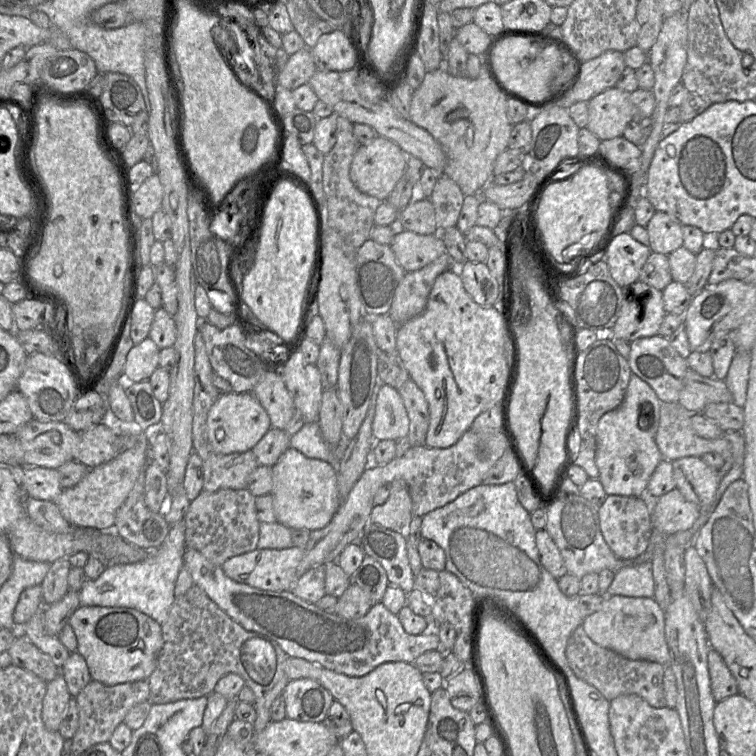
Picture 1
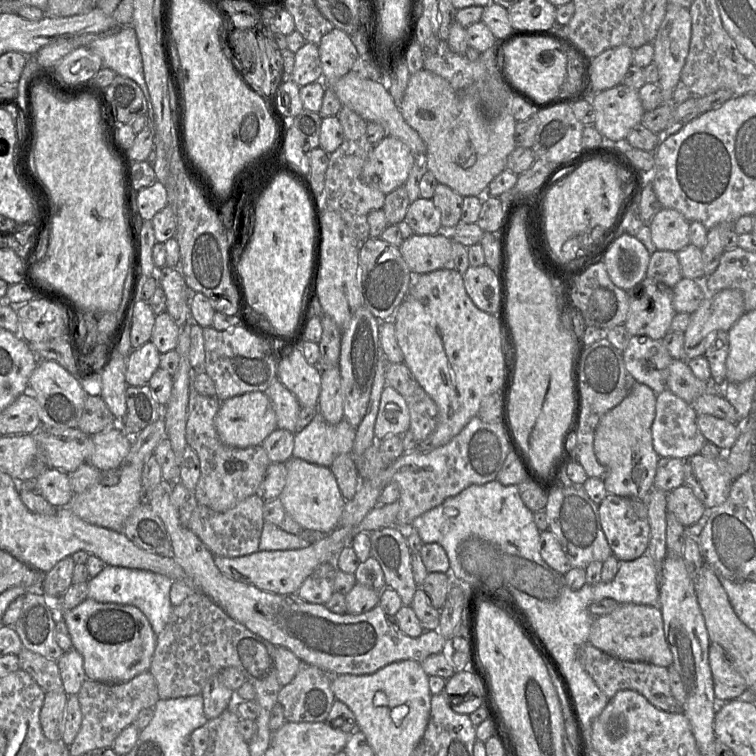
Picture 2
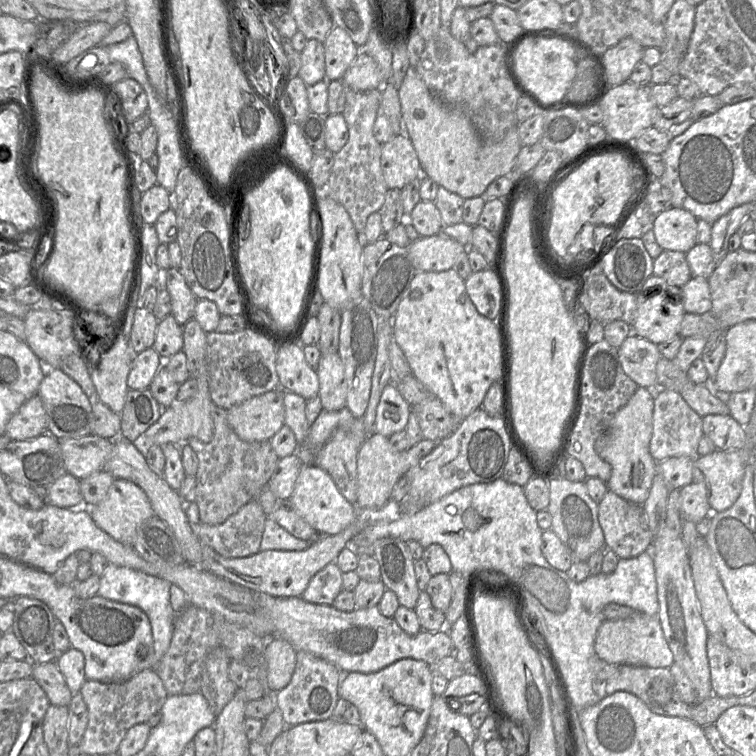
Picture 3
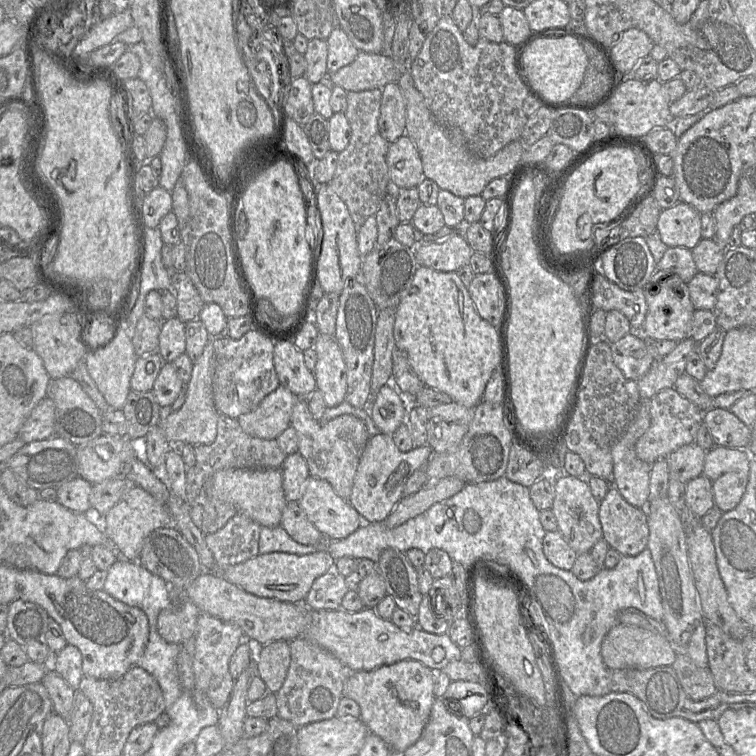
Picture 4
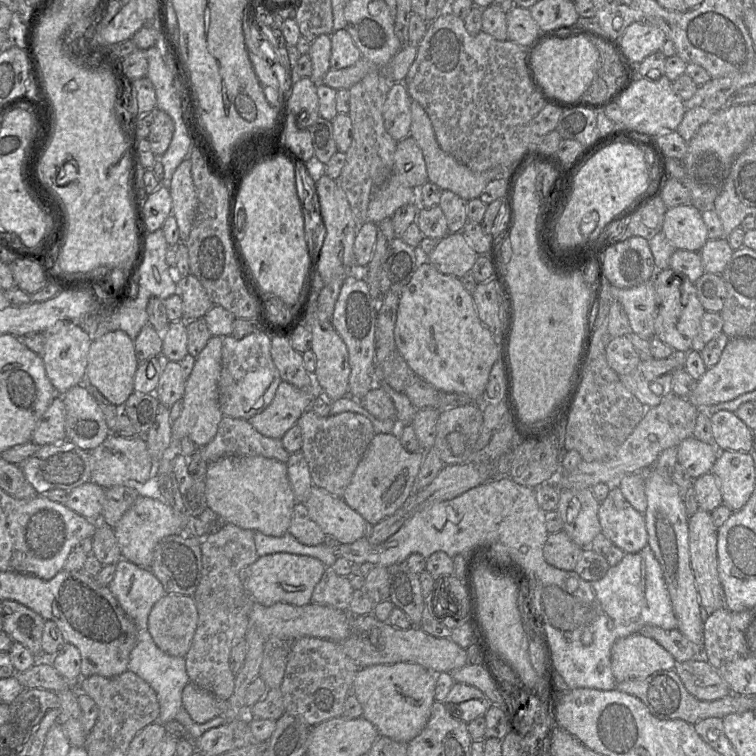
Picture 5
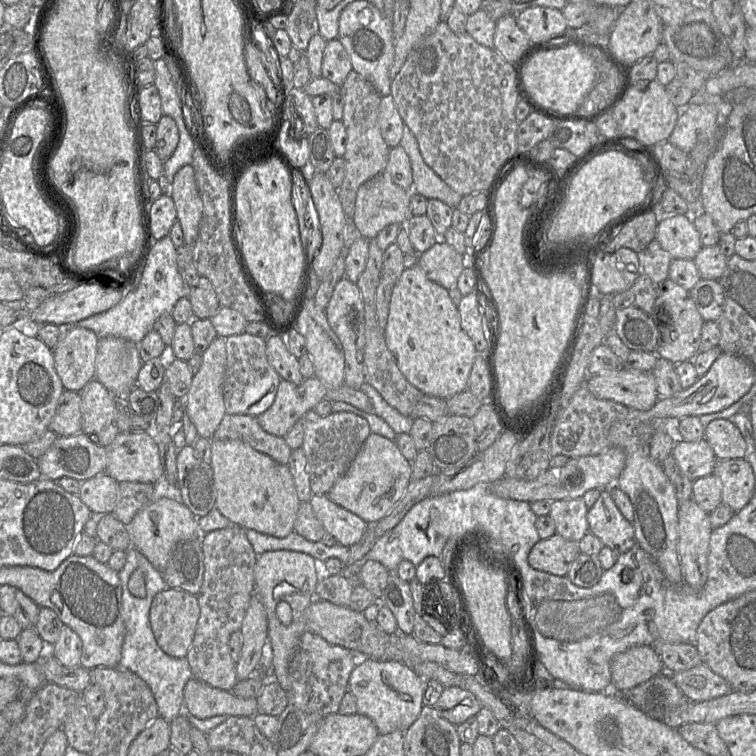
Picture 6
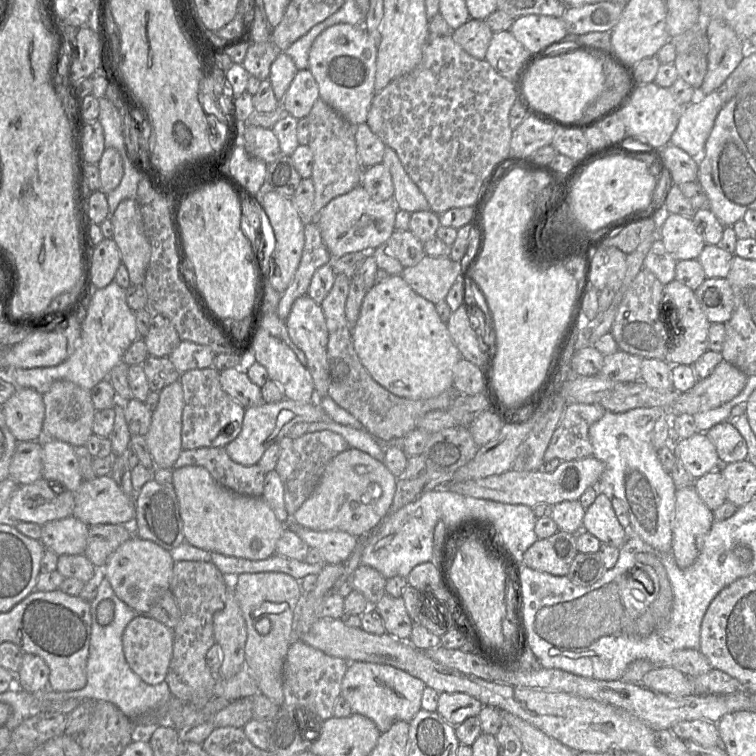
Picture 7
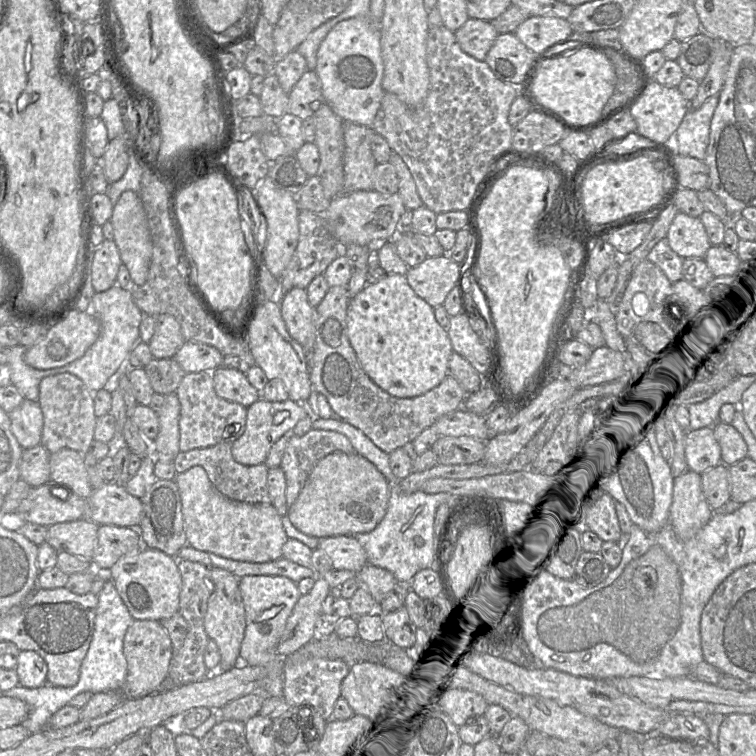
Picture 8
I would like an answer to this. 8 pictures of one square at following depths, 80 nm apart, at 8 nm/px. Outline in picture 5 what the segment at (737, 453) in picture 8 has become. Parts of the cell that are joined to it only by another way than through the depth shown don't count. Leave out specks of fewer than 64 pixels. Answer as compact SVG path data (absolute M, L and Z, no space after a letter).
M721 410L709 415L713 444L718 451L749 452L754 447L753 431L734 412Z

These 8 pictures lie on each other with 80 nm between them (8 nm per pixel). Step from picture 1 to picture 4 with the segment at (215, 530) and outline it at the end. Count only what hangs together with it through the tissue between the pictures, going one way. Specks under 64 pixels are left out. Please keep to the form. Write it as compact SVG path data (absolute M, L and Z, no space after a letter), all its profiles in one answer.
M236 514L221 529L205 535L217 567L236 565L258 555L261 527L244 514Z

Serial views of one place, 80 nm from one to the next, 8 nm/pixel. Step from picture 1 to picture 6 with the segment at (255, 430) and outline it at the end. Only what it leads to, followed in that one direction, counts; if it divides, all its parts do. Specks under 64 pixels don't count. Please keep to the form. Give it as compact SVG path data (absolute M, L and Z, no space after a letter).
M315 376L300 385L281 380L272 405L256 417L267 433L284 437L302 416L326 397L326 387Z

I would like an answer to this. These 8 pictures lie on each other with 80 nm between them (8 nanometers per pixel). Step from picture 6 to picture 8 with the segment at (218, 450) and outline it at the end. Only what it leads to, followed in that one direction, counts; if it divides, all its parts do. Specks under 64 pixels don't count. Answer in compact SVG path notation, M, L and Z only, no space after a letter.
M201 466L176 474L174 480L180 493L188 545L243 562L264 563L282 557L282 547L288 536L281 516L272 504L249 504L228 499L213 486Z

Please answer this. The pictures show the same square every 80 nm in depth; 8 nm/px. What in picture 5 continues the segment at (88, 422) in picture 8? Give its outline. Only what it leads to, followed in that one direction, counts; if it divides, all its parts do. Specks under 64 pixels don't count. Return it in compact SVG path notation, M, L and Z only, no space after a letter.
M56 395L35 428L31 442L43 446L67 440L65 407L61 395Z

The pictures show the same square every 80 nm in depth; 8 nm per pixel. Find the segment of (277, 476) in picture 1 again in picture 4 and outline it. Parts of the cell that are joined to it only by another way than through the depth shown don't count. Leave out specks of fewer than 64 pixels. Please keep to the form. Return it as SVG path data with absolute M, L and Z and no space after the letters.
M310 476L298 500L309 521L322 533L337 540L356 531L363 517L341 498L325 480Z

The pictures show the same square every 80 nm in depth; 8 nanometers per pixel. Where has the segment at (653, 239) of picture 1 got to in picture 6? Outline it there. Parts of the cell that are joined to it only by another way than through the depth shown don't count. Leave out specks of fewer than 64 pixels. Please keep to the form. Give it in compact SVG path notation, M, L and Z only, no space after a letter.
M691 214L660 215L656 238L672 259L694 260L703 247Z

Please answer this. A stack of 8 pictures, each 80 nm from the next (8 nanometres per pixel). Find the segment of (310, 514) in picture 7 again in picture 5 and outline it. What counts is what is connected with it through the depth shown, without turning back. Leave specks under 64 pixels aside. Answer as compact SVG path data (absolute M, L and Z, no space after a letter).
M396 433L376 434L358 463L342 499L373 526L394 514L414 493L414 481L422 459L423 452L408 452Z

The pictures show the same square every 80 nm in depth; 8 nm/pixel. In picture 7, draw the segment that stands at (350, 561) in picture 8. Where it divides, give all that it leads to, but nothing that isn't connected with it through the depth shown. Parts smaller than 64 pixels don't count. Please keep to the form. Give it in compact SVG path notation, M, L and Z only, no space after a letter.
M302 526L293 527L293 531L309 548L317 549L327 564L343 563L358 543L358 537L338 531L314 531Z

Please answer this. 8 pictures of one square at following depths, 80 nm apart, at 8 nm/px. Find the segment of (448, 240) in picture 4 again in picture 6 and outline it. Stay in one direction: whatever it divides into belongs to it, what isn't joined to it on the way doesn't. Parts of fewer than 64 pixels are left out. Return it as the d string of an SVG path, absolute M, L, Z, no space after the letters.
M437 240L427 251L419 255L417 264L427 277L449 290L466 267L466 258L443 240Z

